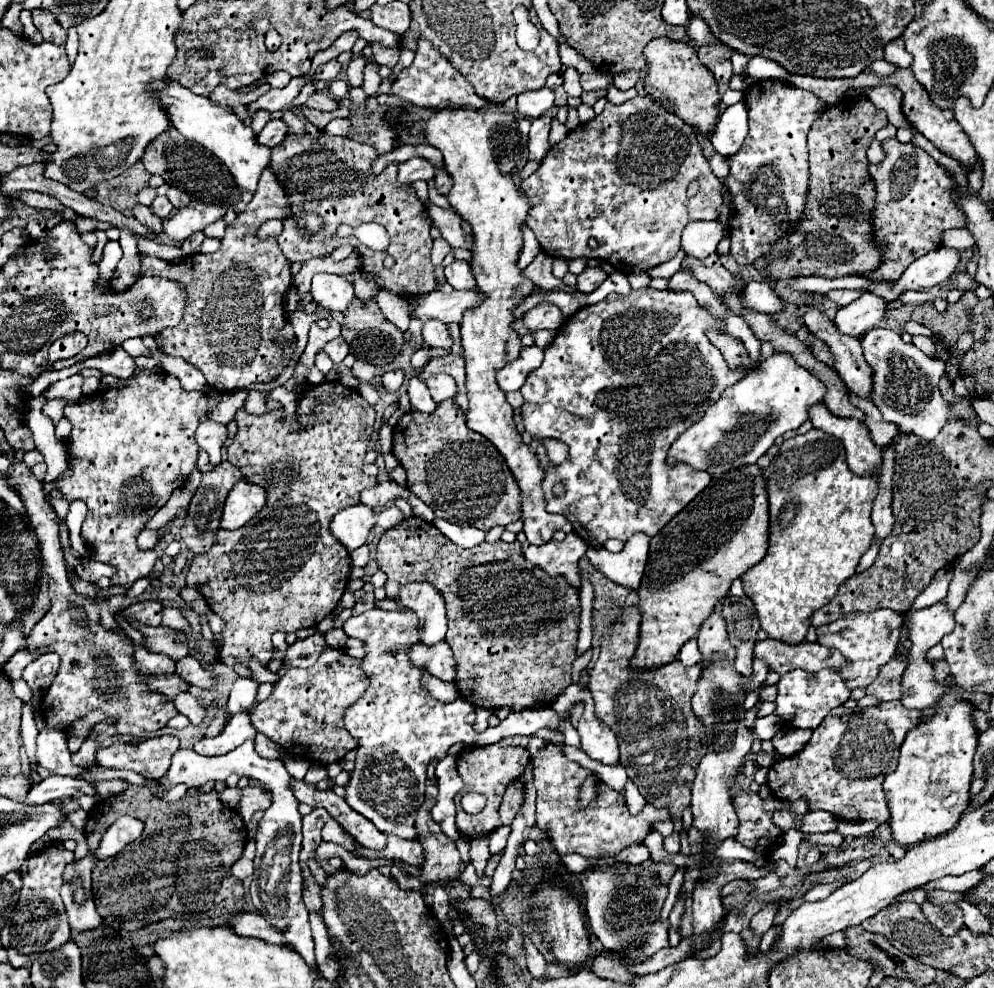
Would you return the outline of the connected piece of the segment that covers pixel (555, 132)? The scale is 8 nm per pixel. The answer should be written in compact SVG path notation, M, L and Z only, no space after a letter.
M554 118L554 120L552 120L552 130L550 130L550 140L552 140L552 144L558 144L560 140L564 140L566 134L568 134L566 126L560 124L560 122Z

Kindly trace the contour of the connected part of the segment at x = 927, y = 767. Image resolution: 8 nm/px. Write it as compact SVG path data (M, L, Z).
M952 678L946 680L946 686L950 690L940 696L936 714L932 718L922 718L920 726L908 732L900 748L898 768L884 780L892 838L904 846L950 832L956 828L970 802L972 758L978 746L978 734L970 718L974 706L960 698L964 690L958 688Z

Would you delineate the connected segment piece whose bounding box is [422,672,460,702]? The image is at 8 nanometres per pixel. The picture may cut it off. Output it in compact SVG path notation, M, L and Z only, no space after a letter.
M424 674L424 678L422 678L422 684L428 688L428 692L434 696L434 698L438 698L440 702L454 702L456 698L460 698L460 692L458 692L458 688L456 688L456 684L454 682L442 682L442 680L438 680L438 678L434 678L432 674Z

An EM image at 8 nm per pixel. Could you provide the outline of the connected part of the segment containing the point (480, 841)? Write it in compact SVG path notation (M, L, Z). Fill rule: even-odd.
M480 836L476 840L470 842L470 864L474 866L476 874L482 878L484 876L484 868L486 862L490 858L490 850L488 850L488 836Z

